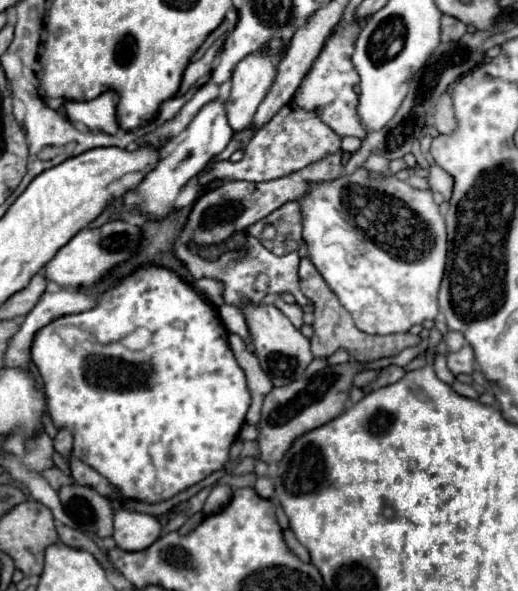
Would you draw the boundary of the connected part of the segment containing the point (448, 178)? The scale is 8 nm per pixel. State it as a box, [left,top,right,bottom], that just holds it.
[429,166,455,200]

